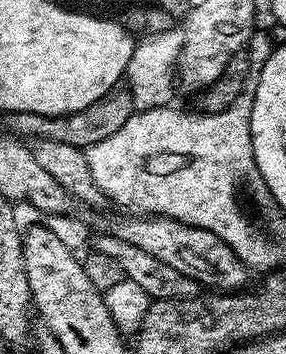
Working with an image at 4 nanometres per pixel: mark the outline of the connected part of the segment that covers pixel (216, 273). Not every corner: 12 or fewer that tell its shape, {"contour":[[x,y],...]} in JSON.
{"contour":[[161,216],[114,218],[108,232],[206,288],[252,277],[204,228]]}

